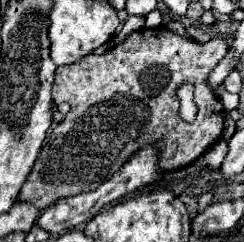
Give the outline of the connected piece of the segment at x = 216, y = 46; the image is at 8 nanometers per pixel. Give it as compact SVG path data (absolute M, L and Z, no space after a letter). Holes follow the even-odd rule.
M158 26L158 28L142 28L132 32L122 44L114 46L110 52L102 56L90 54L72 66L58 66L52 96L54 96L54 102L68 102L70 112L66 114L64 122L54 128L46 146L42 146L40 156L32 166L28 180L20 188L20 196L16 198L16 202L28 202L38 210L44 210L56 200L76 196L80 192L96 190L136 150L140 150L146 144L158 144L162 152L160 168L164 172L178 170L192 164L222 136L224 108L208 88L206 78L210 70L224 58L226 52L228 52L228 44L224 38L214 36L210 42L200 44L200 42L182 38L164 26ZM186 80L194 82L194 102L198 106L198 114L192 124L180 118L180 100L176 96L176 88Z

